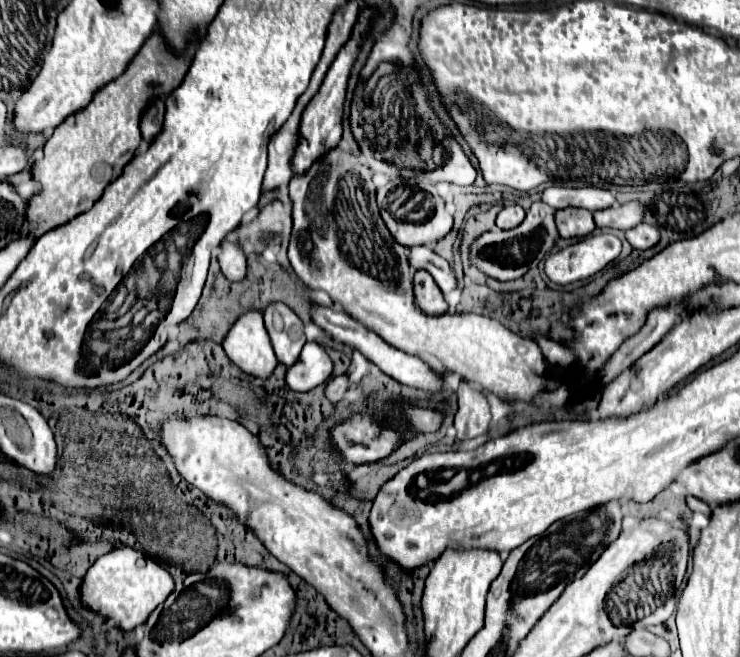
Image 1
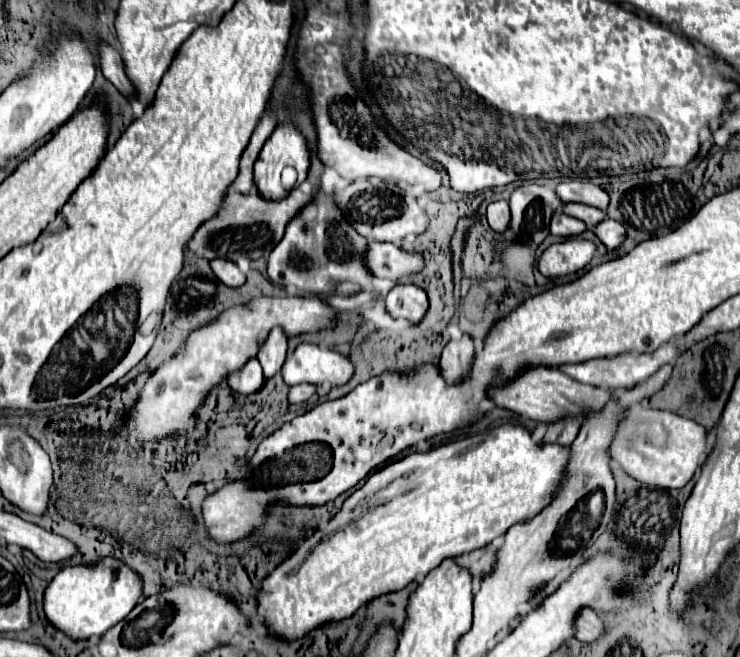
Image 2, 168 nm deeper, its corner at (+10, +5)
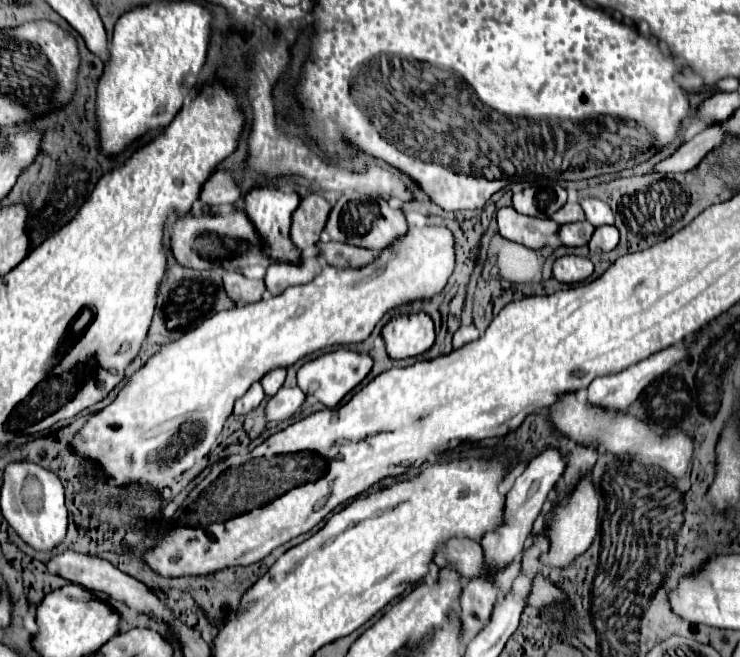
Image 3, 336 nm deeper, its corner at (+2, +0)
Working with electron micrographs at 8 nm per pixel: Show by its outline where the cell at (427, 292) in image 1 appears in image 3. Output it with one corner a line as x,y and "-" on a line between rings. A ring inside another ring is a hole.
426,313
394,317
384,325
382,339
390,359
418,357
434,343
434,323

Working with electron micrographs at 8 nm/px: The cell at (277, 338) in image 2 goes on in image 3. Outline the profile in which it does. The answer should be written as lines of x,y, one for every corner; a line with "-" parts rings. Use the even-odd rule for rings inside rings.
274,369
274,371
266,373
260,379
260,385
262,385
266,397
272,397
274,393
278,393
278,389
284,385
284,379
286,379
286,369

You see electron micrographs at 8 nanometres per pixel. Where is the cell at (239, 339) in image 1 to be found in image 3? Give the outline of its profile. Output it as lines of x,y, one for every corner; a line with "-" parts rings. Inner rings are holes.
260,383
252,385
252,387
244,393
244,397
240,397
240,399
236,401
236,405
234,405
234,415
246,415
246,413
254,411
254,409
262,403
262,399
264,399
264,391
260,389

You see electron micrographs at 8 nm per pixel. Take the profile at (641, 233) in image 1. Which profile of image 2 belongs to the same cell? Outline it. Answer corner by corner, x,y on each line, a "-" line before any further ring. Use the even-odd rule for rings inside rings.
606,218
600,226
594,228
596,236
602,240
602,244
606,244
610,250
616,250
624,240
626,240
626,228
624,224

